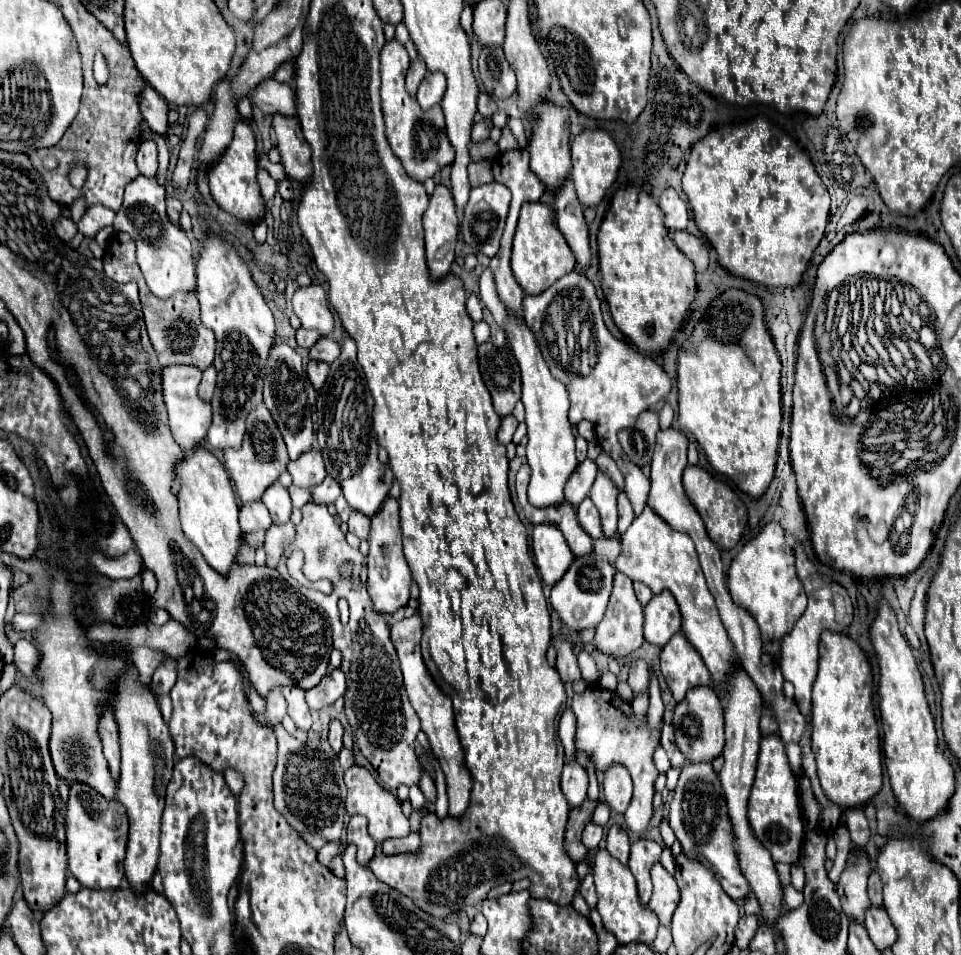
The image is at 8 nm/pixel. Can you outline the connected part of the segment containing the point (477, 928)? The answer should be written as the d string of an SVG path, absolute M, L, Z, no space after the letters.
M478 912L476 916L474 916L474 920L470 922L470 932L474 934L474 936L484 936L486 934L486 918Z

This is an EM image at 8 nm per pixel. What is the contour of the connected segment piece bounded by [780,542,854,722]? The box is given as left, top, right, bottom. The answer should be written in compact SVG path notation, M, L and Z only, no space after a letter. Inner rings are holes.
M798 542L794 548L794 556L798 562L798 578L804 584L806 596L808 596L808 606L804 610L804 614L798 618L798 622L792 626L792 630L780 640L780 670L784 680L792 682L796 688L796 696L794 700L798 702L800 710L806 714L806 720L810 722L810 710L812 710L812 702L810 702L810 690L812 690L812 682L816 678L816 670L818 670L818 644L820 644L820 632L824 628L834 630L834 632L844 632L844 628L852 622L852 600L846 592L844 586L840 586L838 582L824 582L818 580L818 572L814 568L814 564L810 562L810 558L804 552L804 544ZM814 574L814 582L810 580L810 576Z

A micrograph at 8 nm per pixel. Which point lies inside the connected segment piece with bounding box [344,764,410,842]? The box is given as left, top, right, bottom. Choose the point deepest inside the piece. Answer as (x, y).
(366, 797)

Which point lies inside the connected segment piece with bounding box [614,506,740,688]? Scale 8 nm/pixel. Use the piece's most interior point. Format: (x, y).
(653, 553)

